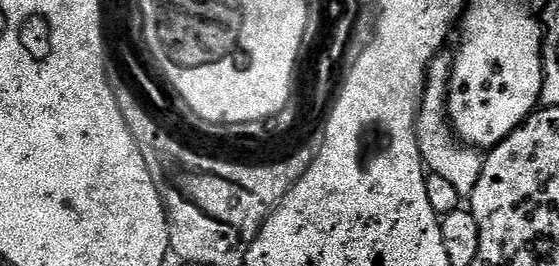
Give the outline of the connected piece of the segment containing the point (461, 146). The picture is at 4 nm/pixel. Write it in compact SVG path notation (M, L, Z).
M448 56L434 57L425 78L425 93L421 96L417 110L417 142L429 173L448 179L459 191L462 199L467 199L475 191L475 183L479 183L479 175L483 171L485 157L474 146L467 145L458 139L449 124L449 75L451 61Z

